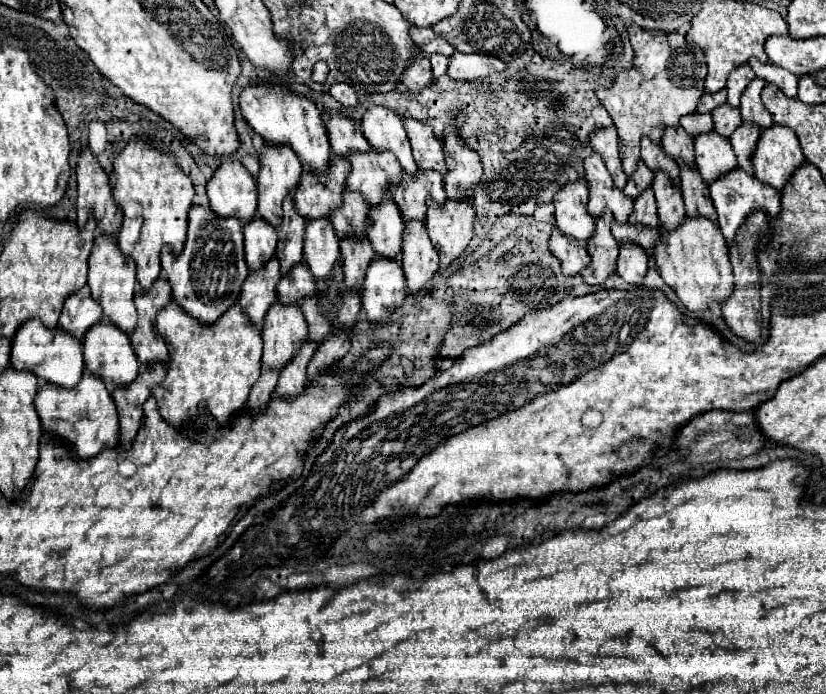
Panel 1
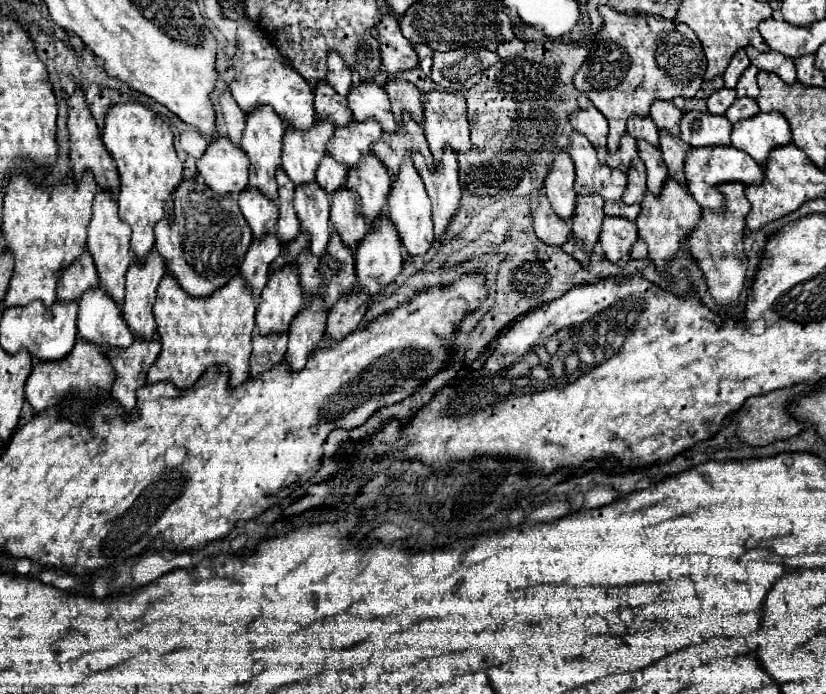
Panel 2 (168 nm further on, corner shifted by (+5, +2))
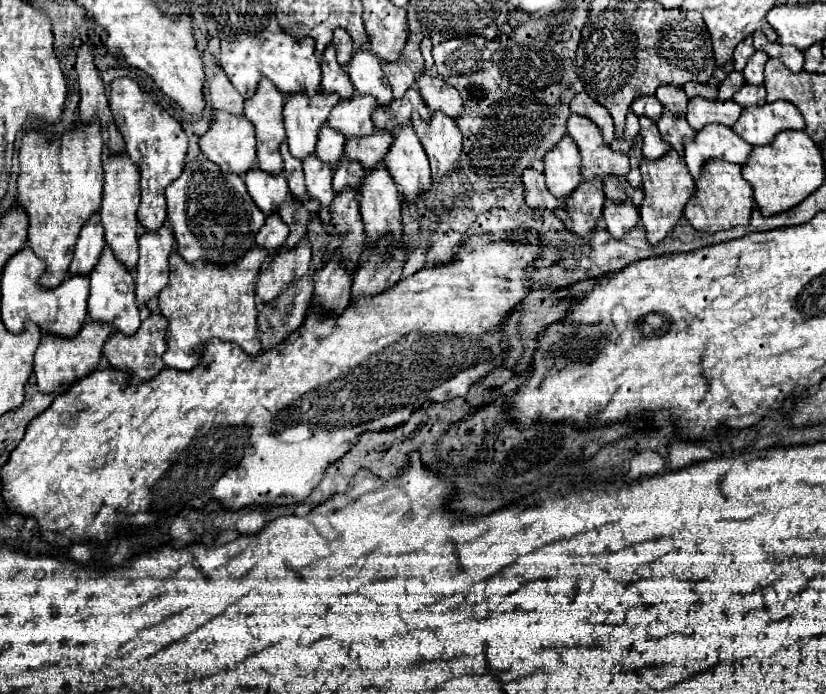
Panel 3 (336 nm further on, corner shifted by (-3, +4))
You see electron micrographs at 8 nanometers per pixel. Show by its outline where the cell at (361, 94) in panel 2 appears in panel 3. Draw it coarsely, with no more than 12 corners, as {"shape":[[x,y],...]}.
{"shape":[[356,51],[346,73],[358,95],[390,107],[392,87],[380,59]]}

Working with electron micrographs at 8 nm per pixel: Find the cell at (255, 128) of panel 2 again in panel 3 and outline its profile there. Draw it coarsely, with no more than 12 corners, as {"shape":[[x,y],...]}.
{"shape":[[260,83],[244,103],[256,129],[258,165],[282,173],[284,95]]}

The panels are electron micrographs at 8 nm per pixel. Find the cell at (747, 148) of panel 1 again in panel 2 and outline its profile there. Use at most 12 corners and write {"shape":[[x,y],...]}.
{"shape":[[746,97],[728,107],[730,123],[754,117],[760,109],[756,101]]}

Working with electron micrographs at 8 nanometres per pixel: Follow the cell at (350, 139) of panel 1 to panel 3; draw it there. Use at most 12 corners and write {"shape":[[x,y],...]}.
{"shape":[[332,45],[322,55],[322,93],[350,99],[354,87]]}

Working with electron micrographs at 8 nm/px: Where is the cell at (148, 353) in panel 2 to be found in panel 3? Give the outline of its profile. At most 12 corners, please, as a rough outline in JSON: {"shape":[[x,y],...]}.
{"shape":[[148,315],[136,335],[110,335],[104,355],[132,383],[154,379],[168,321]]}

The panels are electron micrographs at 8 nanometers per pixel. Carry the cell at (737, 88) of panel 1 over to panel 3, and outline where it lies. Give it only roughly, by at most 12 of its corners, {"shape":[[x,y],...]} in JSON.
{"shape":[[752,37],[736,47],[734,69],[744,71],[752,57],[754,45]]}

